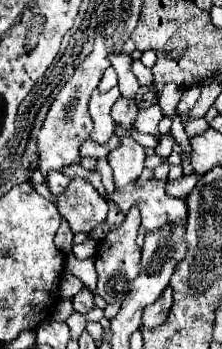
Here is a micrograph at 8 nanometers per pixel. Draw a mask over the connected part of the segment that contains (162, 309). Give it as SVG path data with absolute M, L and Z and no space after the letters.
M166 287L162 291L162 295L144 309L144 315L142 315L142 327L158 327L160 323L166 321L168 313L170 313L170 305L172 305L172 287Z

